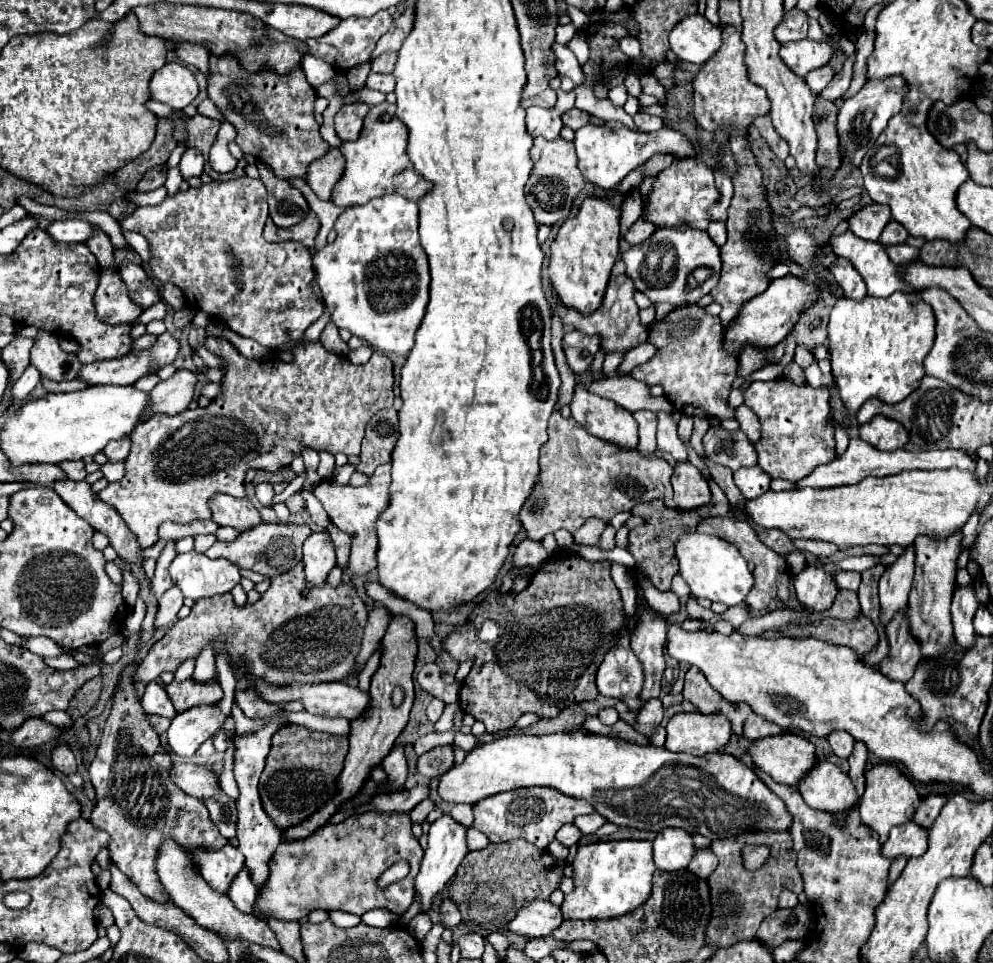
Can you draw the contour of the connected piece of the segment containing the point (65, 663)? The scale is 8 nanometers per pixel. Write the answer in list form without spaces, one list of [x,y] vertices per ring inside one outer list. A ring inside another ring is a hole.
[[[61,655],[61,657],[55,657],[55,659],[45,659],[45,663],[49,667],[55,667],[55,669],[73,669],[73,667],[79,667],[79,661],[73,655]]]

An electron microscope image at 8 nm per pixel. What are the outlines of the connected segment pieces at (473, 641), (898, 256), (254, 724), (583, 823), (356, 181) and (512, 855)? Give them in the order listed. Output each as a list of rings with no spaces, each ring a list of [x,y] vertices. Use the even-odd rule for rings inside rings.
[[[571,555],[571,557],[565,557],[561,563],[545,563],[543,569],[539,569],[529,582],[529,587],[521,593],[499,593],[497,589],[491,591],[491,599],[485,599],[483,603],[475,605],[473,613],[469,615],[469,621],[461,627],[457,627],[453,633],[449,633],[441,643],[443,643],[443,649],[459,663],[467,661],[467,659],[473,659],[473,667],[467,675],[467,683],[461,685],[461,691],[459,691],[459,707],[463,713],[471,713],[477,721],[485,723],[487,727],[487,733],[497,733],[497,731],[505,731],[505,729],[511,729],[515,725],[515,721],[531,711],[531,713],[537,713],[541,717],[555,717],[561,709],[577,703],[577,701],[593,701],[597,697],[597,685],[595,685],[595,673],[605,657],[605,653],[611,649],[611,645],[615,645],[615,631],[619,631],[619,627],[623,625],[623,603],[619,599],[619,591],[615,587],[615,583],[611,581],[611,575],[609,575],[609,567],[611,563],[609,561],[585,561],[583,557],[577,557],[577,555]],[[485,621],[491,621],[491,623],[497,623],[499,627],[499,653],[497,653],[497,641],[483,641],[481,639],[481,629],[483,629],[483,623]]]
[[[899,243],[899,245],[885,245],[885,251],[887,251],[889,259],[891,259],[895,265],[901,265],[903,261],[909,263],[913,257],[919,259],[919,251],[917,251],[915,247],[903,245],[903,243]]]
[[[235,700],[232,704],[231,715],[233,715],[233,719],[235,719],[237,735],[253,733],[257,731],[267,720],[269,720],[267,717],[249,719],[235,703]]]
[[[591,813],[591,815],[579,815],[579,817],[575,817],[575,821],[573,821],[585,835],[591,835],[591,833],[595,833],[601,825],[605,825],[605,823],[609,823],[603,815],[599,815],[599,813]]]
[[[385,101],[371,107],[369,113],[365,115],[359,139],[345,141],[339,145],[339,151],[345,157],[345,171],[337,181],[337,185],[333,187],[331,201],[337,207],[349,207],[349,205],[365,205],[369,199],[383,197],[387,193],[401,193],[403,197],[413,201],[425,195],[429,191],[429,183],[425,183],[423,179],[419,179],[419,183],[411,189],[401,189],[393,185],[393,177],[411,165],[405,153],[405,145],[407,145],[407,131],[405,125],[395,117],[395,105]]]
[[[517,839],[517,841],[497,843],[497,845],[491,843],[487,849],[467,853],[453,881],[447,885],[447,891],[449,891],[449,899],[455,901],[457,909],[461,911],[463,923],[467,927],[485,929],[485,931],[505,929],[509,917],[513,917],[513,913],[517,911],[517,905],[523,905],[525,901],[531,901],[531,899],[549,899],[549,895],[557,889],[559,879],[563,877],[563,867],[565,867],[565,861],[551,857],[549,851],[537,849],[535,845],[529,845],[527,841]]]

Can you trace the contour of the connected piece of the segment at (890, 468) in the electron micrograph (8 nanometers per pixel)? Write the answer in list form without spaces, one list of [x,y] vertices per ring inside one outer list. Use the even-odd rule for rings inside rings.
[[[851,439],[849,447],[843,455],[835,457],[831,463],[817,467],[809,477],[797,481],[797,487],[837,487],[837,485],[853,485],[859,483],[863,477],[869,475],[877,475],[877,477],[885,477],[885,475],[897,475],[905,469],[949,469],[949,467],[957,467],[969,473],[977,471],[977,459],[971,457],[965,451],[955,451],[955,449],[945,449],[945,451],[907,451],[907,449],[897,449],[893,453],[883,453],[877,451],[869,443],[861,441],[861,439]]]

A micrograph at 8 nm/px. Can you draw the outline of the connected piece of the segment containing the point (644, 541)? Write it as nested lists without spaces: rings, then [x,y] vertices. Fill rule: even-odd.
[[[709,479],[709,487],[711,487],[711,501],[709,505],[701,505],[695,511],[689,511],[689,513],[681,513],[681,511],[671,511],[663,505],[663,501],[647,501],[647,503],[641,503],[637,505],[639,511],[649,511],[649,523],[643,523],[635,529],[631,529],[631,535],[629,535],[629,551],[631,555],[635,555],[635,561],[639,563],[639,571],[635,573],[637,575],[637,581],[641,579],[649,579],[657,589],[661,591],[669,591],[671,587],[671,579],[673,575],[677,573],[677,559],[675,559],[675,541],[681,533],[697,527],[697,521],[701,517],[715,517],[715,515],[729,515],[729,501],[725,497],[725,493],[721,491],[721,487]]]

